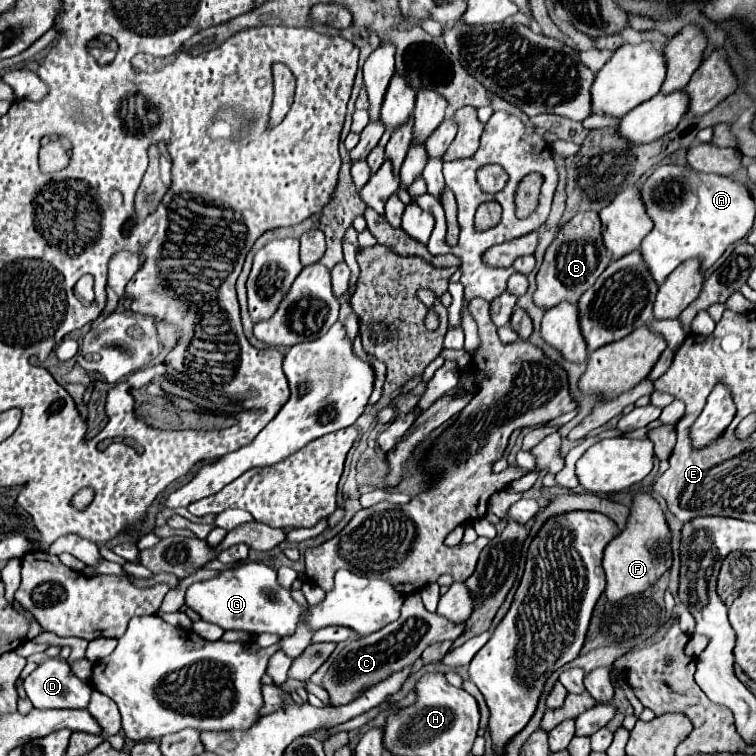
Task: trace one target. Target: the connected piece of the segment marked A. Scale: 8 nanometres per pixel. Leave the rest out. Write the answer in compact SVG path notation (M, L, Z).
M677 164L655 168L641 184L641 200L653 220L653 230L641 242L639 250L649 274L659 286L685 260L699 260L699 270L709 270L727 246L747 236L755 218L755 204L739 182Z

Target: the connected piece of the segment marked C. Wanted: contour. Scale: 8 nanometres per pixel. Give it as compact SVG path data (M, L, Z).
M409 594L405 598L401 616L387 624L385 628L361 638L361 640L353 640L349 646L345 646L335 664L329 668L329 672L323 678L323 688L329 692L331 696L331 704L349 704L353 698L357 698L365 688L371 688L373 684L379 684L381 680L389 678L391 674L411 666L421 652L435 644L435 642L443 642L443 640L455 640L463 630L463 624L453 624L447 622L445 618L425 610L421 596L419 594Z

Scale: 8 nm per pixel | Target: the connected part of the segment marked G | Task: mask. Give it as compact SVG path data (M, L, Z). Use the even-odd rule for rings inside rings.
M245 562L235 570L223 570L217 578L193 582L185 594L185 606L223 630L243 630L249 634L293 634L301 616L301 608L293 602L289 592L277 584L277 572L261 562Z

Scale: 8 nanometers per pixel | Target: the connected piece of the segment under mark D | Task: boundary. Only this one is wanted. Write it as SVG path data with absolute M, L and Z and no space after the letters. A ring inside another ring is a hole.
M49 658L23 680L23 688L39 710L51 708L87 708L91 686L79 680L69 664L59 658Z

